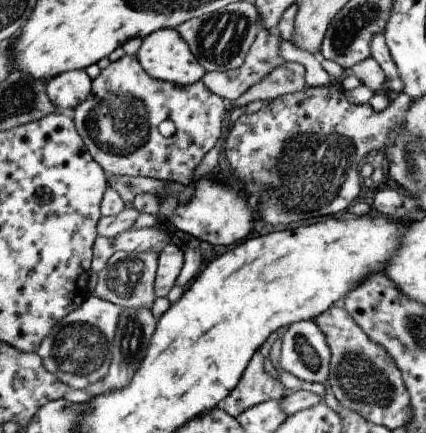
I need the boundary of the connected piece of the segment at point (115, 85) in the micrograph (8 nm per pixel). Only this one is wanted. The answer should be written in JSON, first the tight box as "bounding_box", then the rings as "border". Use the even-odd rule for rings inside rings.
{"bounding_box":[70,55,231,187],"border":[[[124,55],[118,61],[111,62],[106,69],[102,69],[100,75],[92,81],[90,94],[70,114],[92,159],[106,175],[146,177],[177,182],[185,187],[192,183],[194,170],[219,140],[222,123],[231,110],[229,104],[212,93],[202,81],[180,87],[174,83],[152,79],[144,73],[135,55]],[[163,121],[172,121],[176,126],[176,131],[170,137],[164,137],[158,129]]]}

